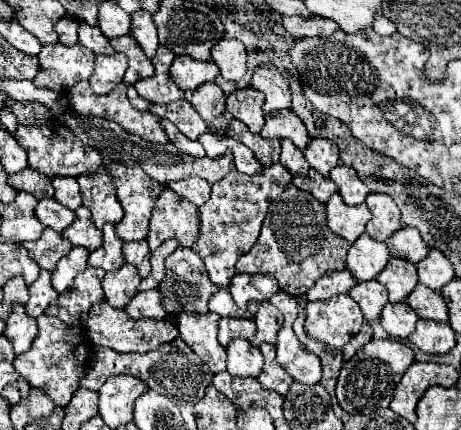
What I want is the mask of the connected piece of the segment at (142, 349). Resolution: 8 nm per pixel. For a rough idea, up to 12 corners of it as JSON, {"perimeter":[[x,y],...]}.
{"perimeter":[[105,300],[89,312],[97,346],[145,353],[179,338],[167,320],[133,320]]}

